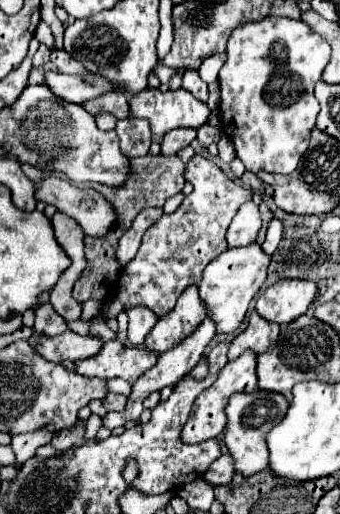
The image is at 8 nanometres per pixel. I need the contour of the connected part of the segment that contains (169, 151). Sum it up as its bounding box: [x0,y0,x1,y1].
[162,128,196,156]

